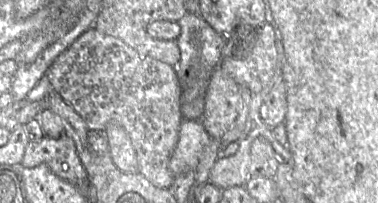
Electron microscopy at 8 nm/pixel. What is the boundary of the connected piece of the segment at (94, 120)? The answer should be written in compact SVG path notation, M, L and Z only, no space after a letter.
M90 28L55 59L45 75L50 81L52 92L58 93L73 107L89 130L104 132L110 122L120 124L128 133L136 151L139 172L156 187L171 187L175 176L169 169L169 162L184 119L181 109L182 89L176 67L142 57L121 39Z

